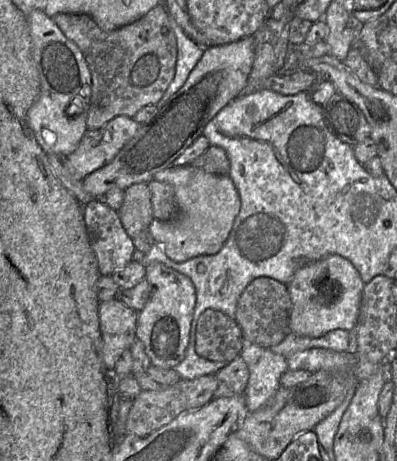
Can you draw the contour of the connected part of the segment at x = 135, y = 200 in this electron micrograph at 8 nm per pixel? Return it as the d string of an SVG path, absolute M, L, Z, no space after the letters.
M136 183L125 190L118 214L130 237L133 238L139 232L148 229L154 217L147 183Z

